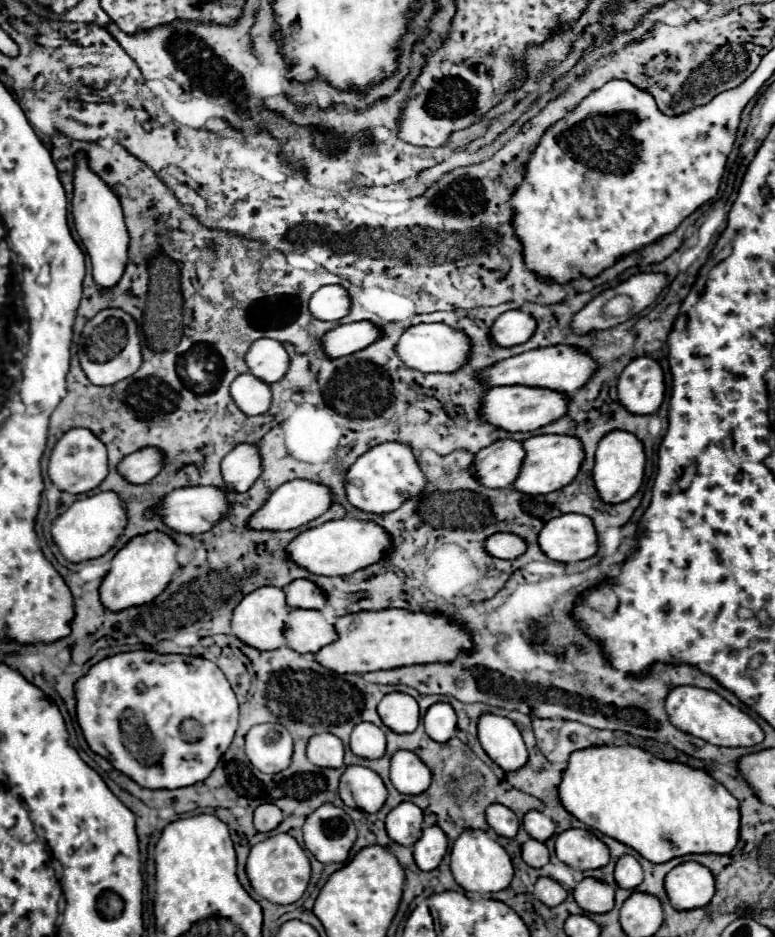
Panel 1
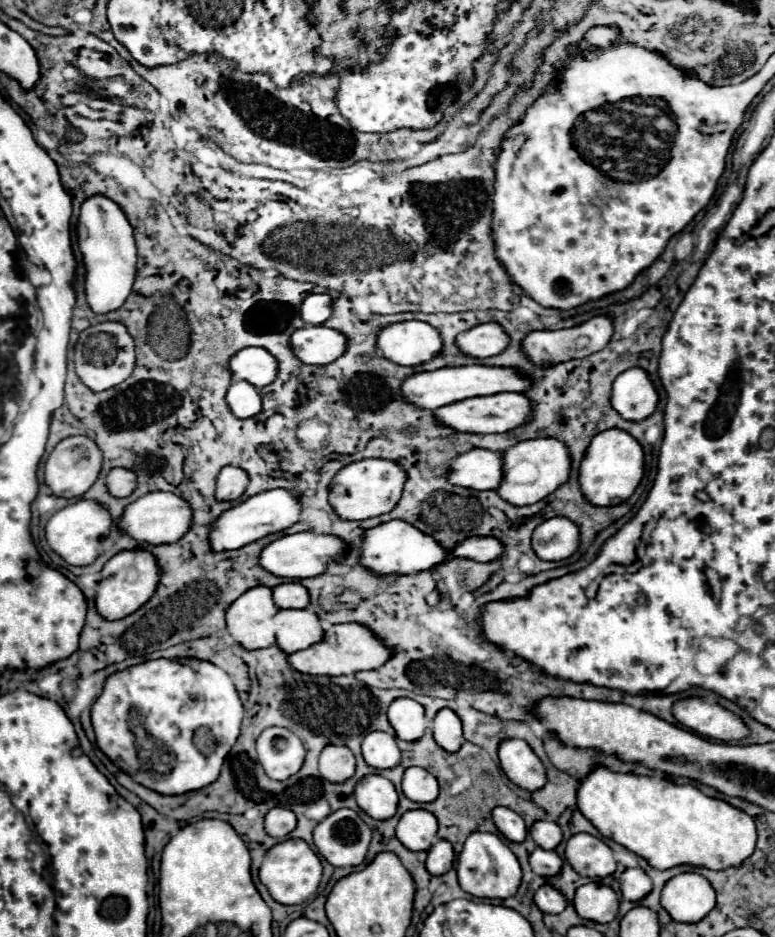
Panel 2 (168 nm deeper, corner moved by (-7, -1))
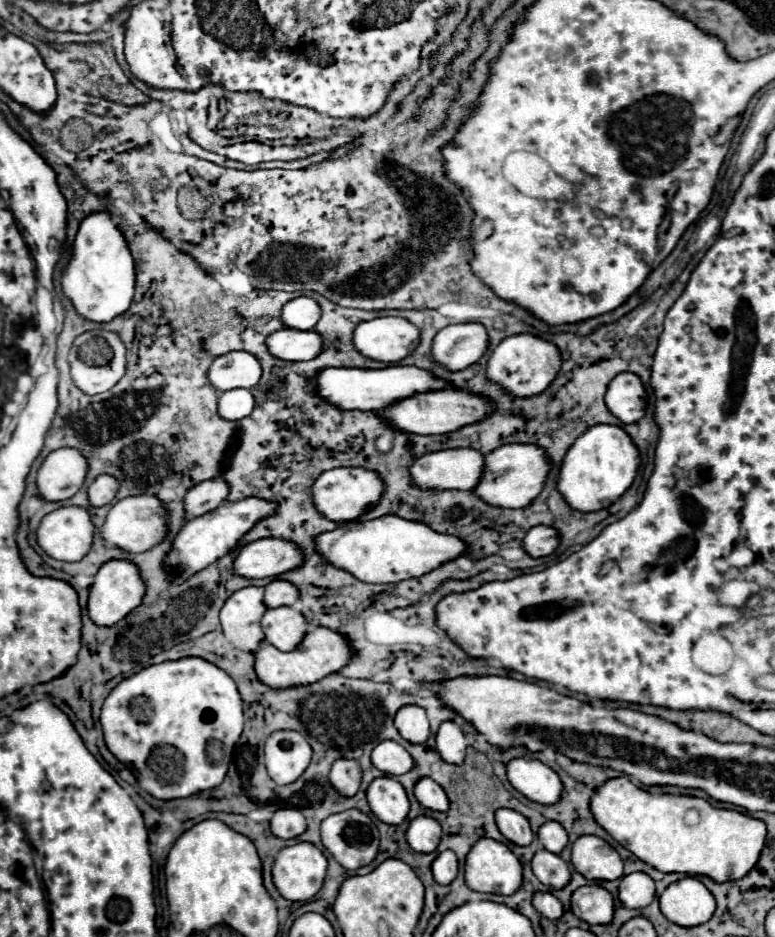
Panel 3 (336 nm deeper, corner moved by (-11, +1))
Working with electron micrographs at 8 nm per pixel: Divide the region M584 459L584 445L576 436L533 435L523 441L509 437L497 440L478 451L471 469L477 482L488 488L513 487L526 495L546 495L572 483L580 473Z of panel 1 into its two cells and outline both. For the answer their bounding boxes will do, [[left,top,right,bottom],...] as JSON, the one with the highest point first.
[[512,435,585,495],[471,437,525,488]]

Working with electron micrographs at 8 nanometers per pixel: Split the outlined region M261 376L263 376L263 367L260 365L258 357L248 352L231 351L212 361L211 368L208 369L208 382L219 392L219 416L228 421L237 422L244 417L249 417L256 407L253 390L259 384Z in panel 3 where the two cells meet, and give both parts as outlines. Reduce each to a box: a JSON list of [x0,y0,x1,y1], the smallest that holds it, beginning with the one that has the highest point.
[[208,351,263,392],[218,388,256,421]]

